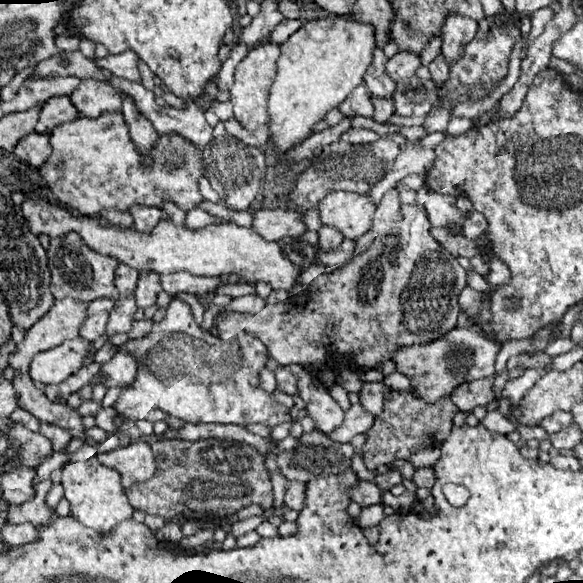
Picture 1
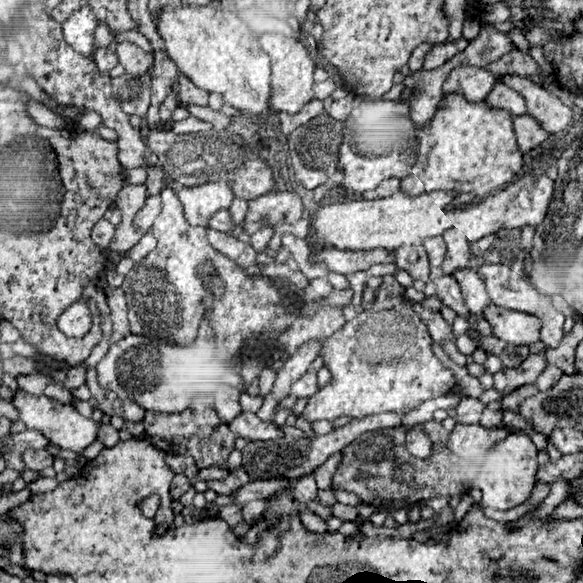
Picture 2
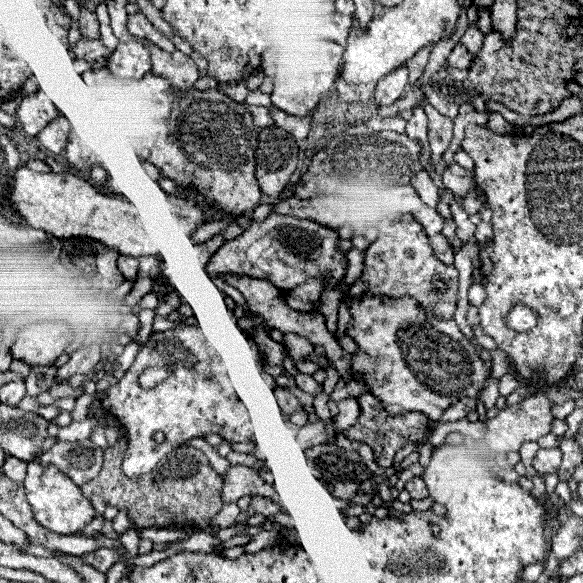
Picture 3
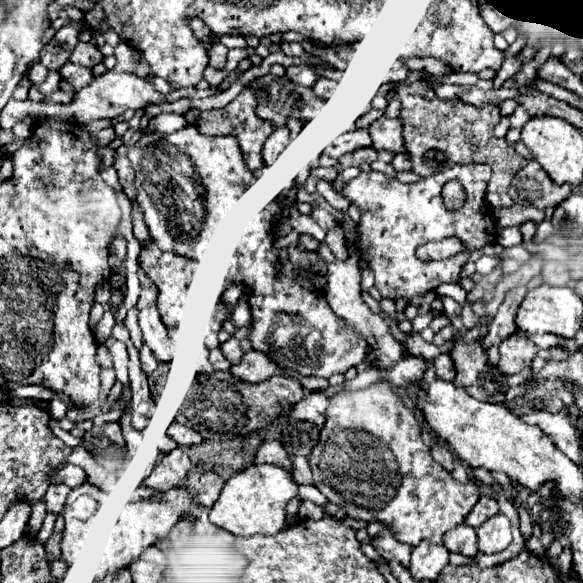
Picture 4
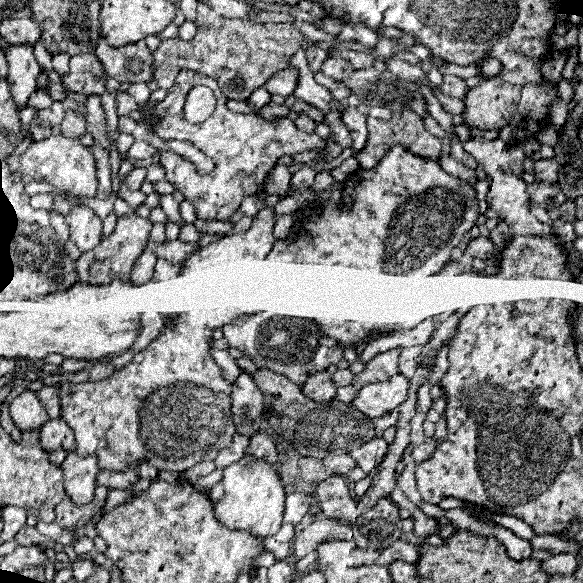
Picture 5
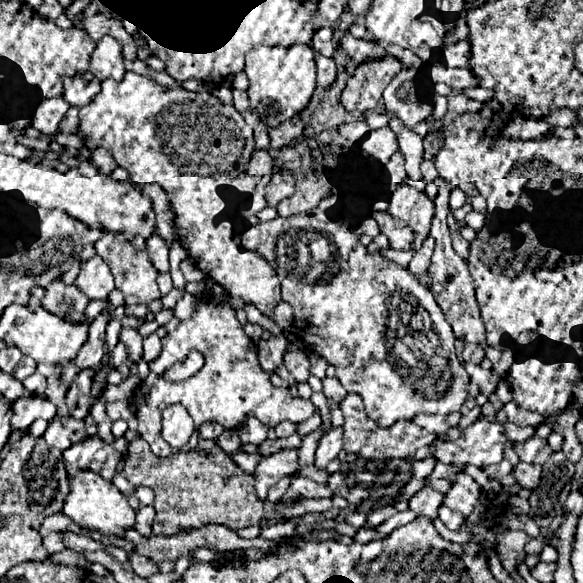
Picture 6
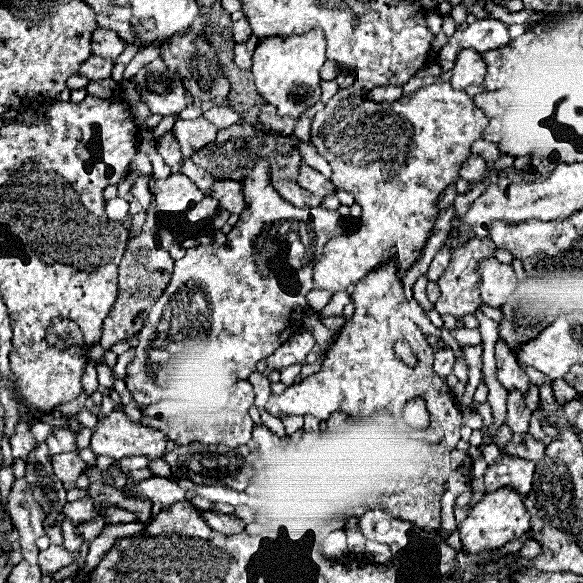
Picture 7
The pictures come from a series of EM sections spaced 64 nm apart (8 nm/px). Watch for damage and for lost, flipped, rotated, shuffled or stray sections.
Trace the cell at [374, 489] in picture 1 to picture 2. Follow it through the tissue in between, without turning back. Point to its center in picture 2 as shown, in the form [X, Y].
[260, 490]

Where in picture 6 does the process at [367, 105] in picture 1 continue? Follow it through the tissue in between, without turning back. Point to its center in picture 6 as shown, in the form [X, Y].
[365, 90]

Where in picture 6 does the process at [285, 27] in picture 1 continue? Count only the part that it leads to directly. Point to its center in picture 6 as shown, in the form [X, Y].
[324, 40]

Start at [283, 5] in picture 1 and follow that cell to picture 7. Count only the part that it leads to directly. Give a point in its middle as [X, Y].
[230, 0]

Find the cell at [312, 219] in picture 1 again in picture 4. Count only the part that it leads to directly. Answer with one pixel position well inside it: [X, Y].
[231, 348]

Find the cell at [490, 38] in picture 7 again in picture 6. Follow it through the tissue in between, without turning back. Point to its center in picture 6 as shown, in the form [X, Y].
[99, 26]

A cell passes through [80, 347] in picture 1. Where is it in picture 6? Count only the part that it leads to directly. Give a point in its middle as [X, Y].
[48, 338]

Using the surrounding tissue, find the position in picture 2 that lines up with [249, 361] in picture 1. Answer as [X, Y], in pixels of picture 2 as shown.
[341, 353]

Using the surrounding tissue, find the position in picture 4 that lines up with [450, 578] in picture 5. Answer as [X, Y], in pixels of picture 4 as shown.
[22, 463]

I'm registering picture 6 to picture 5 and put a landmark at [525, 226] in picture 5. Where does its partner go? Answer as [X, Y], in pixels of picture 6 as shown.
[522, 413]

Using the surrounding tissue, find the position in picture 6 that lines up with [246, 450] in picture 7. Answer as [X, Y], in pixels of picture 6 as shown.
[346, 461]

